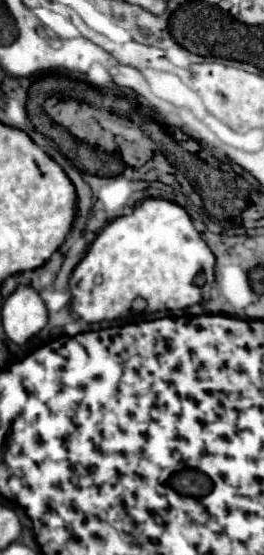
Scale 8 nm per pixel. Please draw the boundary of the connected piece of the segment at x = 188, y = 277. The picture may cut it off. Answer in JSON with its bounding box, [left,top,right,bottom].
[71,198,215,325]

